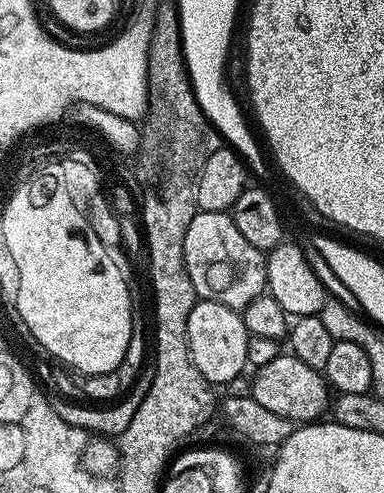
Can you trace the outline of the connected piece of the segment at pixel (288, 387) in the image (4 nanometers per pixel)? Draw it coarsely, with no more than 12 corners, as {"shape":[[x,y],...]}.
{"shape":[[294,354],[257,368],[264,409],[305,425],[332,403],[323,372]]}

